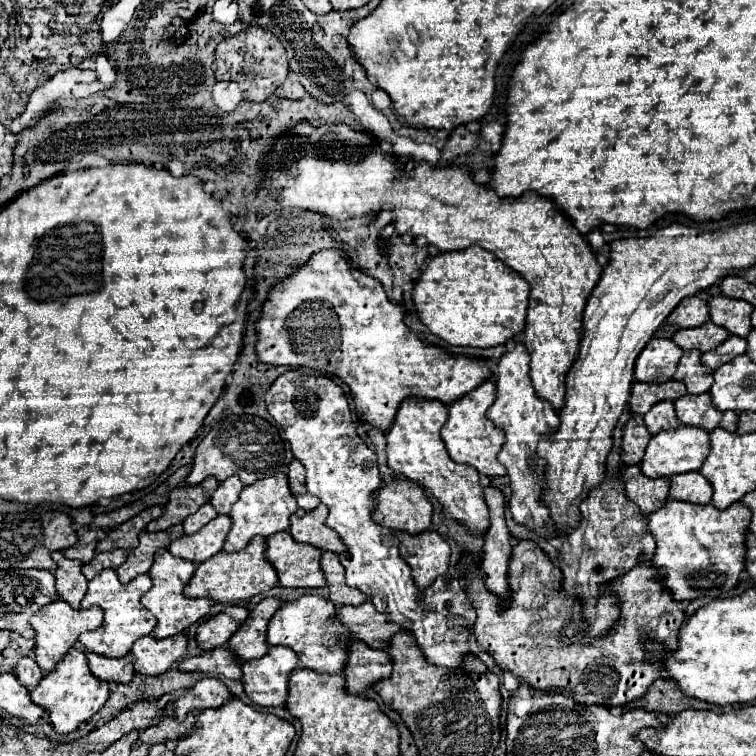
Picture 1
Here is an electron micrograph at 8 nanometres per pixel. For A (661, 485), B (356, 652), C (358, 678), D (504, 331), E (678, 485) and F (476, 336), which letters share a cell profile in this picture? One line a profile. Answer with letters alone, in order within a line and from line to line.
A
B C
D F
E

